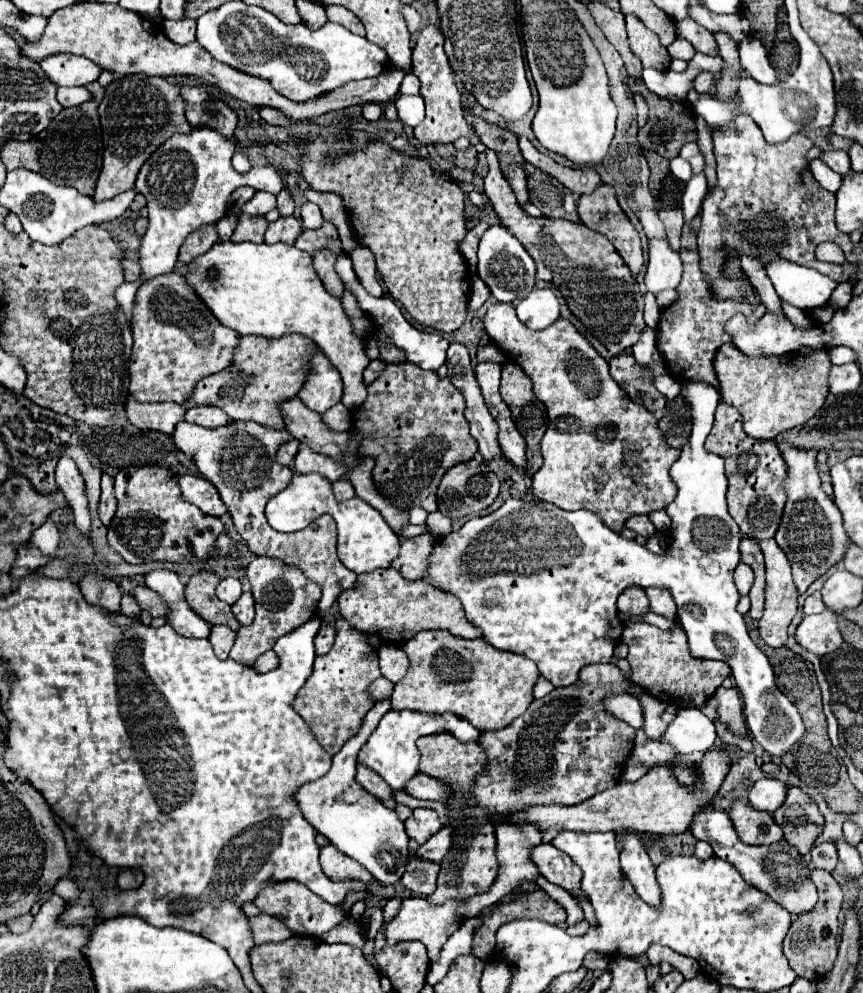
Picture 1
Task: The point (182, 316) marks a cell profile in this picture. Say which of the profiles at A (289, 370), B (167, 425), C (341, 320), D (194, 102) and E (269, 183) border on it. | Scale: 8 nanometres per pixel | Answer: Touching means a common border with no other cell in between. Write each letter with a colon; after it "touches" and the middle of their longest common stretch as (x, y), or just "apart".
A: touches (214, 373)
B: touches (154, 402)
C: touches (209, 308)
D: apart
E: touches (140, 285)

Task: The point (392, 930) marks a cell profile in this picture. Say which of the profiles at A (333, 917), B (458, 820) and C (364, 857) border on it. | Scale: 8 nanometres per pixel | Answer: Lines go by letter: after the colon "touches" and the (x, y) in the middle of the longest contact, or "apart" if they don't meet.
A: apart
B: touches (442, 903)
C: apart

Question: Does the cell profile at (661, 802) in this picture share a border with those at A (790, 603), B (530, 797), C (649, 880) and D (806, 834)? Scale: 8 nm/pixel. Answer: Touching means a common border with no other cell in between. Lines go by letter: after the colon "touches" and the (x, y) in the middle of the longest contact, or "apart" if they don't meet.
A: apart
B: touches (565, 805)
C: touches (629, 831)
D: apart

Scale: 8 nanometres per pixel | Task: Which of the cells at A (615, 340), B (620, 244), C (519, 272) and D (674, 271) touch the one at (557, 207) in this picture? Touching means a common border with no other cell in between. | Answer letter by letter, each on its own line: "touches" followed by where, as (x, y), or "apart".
A: touches (561, 219)
B: touches (577, 210)
C: apart
D: apart

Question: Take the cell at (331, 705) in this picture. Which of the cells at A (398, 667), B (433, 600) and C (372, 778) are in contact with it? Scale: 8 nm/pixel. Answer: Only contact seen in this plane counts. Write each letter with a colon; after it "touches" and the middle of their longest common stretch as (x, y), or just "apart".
A: touches (378, 662)
B: touches (352, 625)
C: apart

